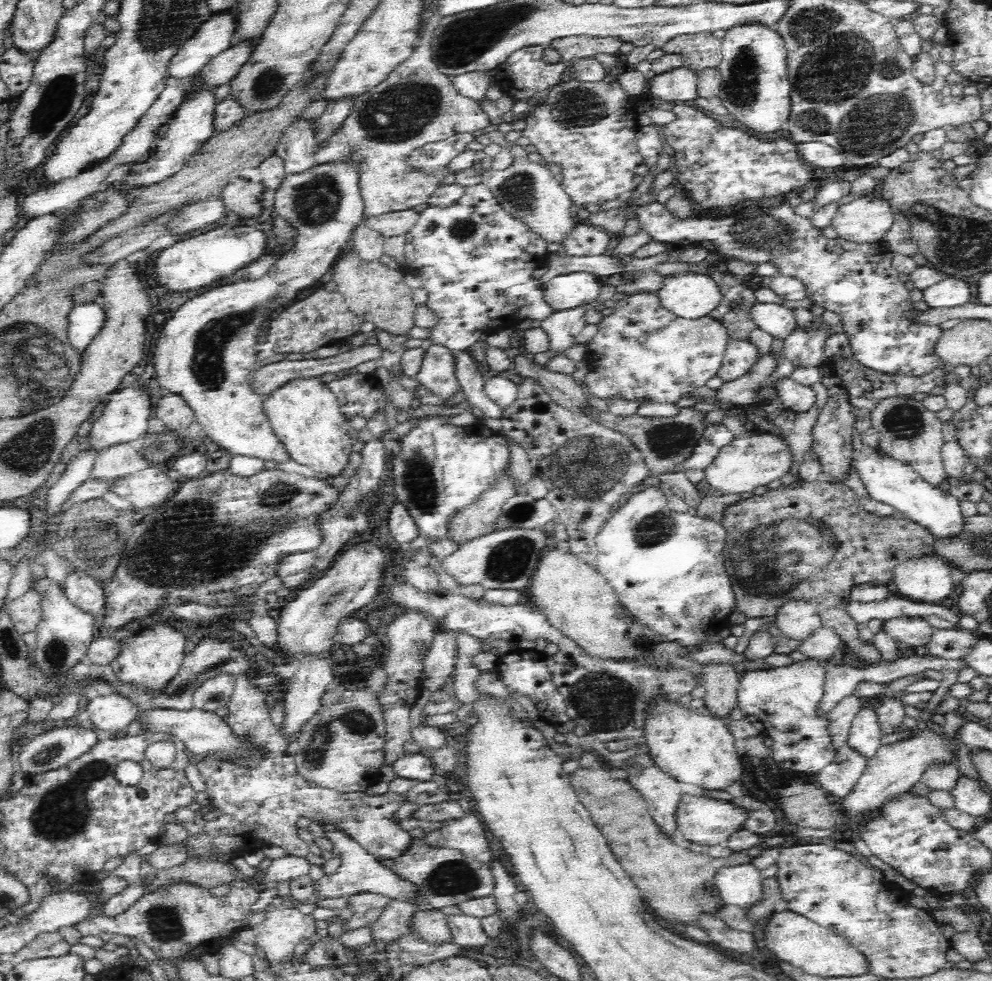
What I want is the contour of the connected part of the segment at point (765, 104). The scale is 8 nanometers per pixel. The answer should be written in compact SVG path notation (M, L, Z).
M746 21L728 28L726 36L721 39L721 63L717 66L721 72L722 84L717 94L722 104L728 109L732 118L744 122L748 131L764 135L764 132L776 132L781 128L791 111L791 88L787 65L787 48L781 34L771 26L760 21Z

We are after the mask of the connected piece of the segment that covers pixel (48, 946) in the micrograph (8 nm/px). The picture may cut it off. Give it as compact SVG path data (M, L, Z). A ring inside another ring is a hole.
M59 931L42 933L19 950L18 954L24 960L60 958L60 956L70 954L71 946L72 944L66 942Z

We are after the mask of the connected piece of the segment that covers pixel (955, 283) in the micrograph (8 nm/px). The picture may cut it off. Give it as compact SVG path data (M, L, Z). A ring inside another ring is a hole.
M946 277L945 280L926 288L924 301L932 309L948 309L964 306L970 302L969 284L956 277Z

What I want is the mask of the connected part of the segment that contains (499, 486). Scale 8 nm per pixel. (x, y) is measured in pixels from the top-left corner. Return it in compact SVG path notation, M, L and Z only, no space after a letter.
M508 472L508 476L500 478L490 492L480 496L481 500L476 505L471 505L466 511L456 515L450 522L448 539L462 544L478 537L482 530L486 530L496 520L502 504L514 495L513 478Z

